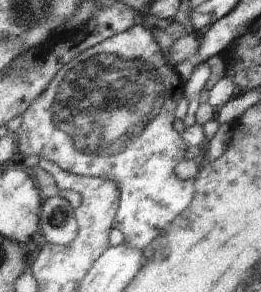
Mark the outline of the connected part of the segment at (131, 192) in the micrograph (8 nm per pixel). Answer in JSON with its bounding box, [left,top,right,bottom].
[16,22,196,250]

